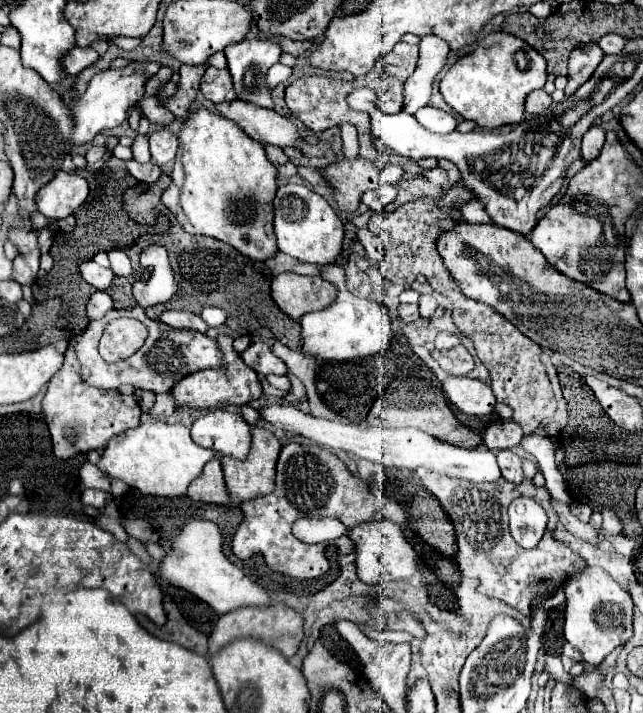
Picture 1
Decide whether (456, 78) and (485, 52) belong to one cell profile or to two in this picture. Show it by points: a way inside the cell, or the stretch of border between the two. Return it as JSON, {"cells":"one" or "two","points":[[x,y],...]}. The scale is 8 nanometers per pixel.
{"cells":"one","points":[[456,77],[469,75]]}

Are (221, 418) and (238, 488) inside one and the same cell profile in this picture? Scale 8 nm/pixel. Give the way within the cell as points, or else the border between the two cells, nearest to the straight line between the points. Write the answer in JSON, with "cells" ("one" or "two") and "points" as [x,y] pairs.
{"cells":"two","points":[[218,456],[229,455],[232,457],[236,457],[236,459],[246,458],[247,454],[250,452],[251,447],[251,426]]}

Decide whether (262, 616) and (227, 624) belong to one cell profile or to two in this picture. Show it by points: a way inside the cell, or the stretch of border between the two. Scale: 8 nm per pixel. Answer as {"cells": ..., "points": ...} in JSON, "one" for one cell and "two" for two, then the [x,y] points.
{"cells":"one","points":[[247,624],[232,616]]}

